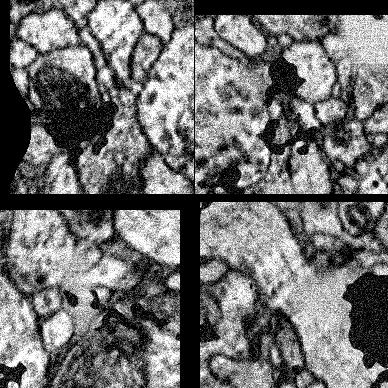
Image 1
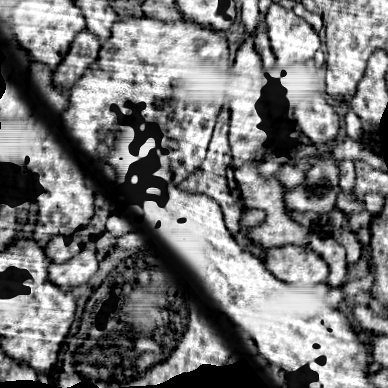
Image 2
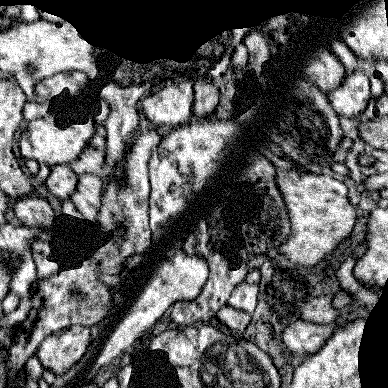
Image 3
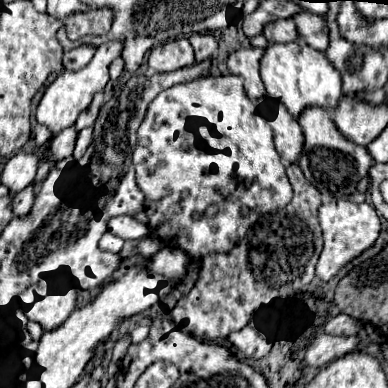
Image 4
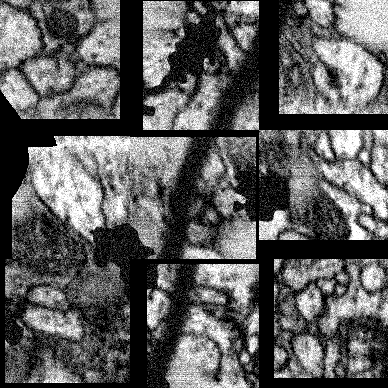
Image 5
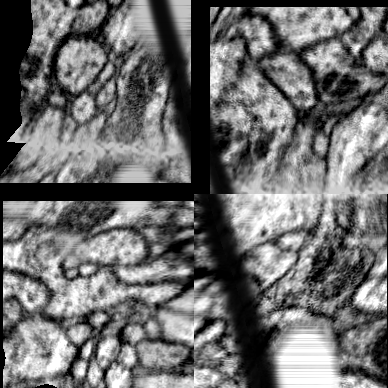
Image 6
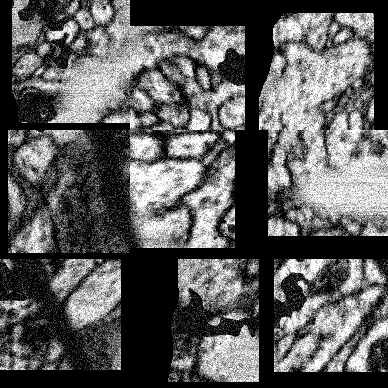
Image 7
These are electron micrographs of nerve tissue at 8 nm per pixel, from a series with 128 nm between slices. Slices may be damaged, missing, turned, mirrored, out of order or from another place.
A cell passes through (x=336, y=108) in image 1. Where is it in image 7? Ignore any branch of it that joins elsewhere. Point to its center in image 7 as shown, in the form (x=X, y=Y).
(x=103, y=12)

